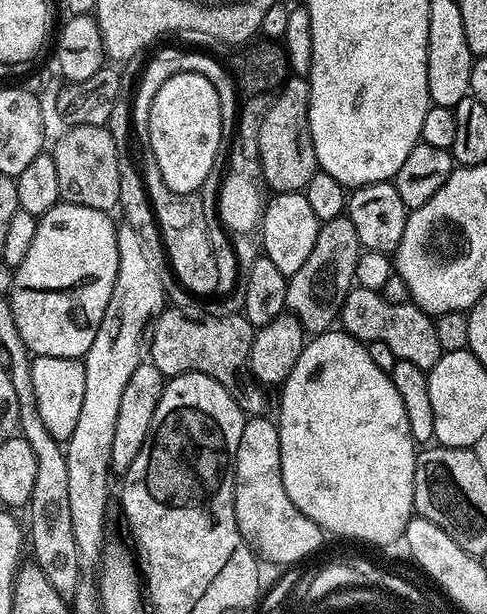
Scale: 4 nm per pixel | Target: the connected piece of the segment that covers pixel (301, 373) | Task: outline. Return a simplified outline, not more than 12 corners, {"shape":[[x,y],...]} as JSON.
{"shape":[[341,328],[279,393],[283,488],[378,542],[415,514],[393,379]]}

